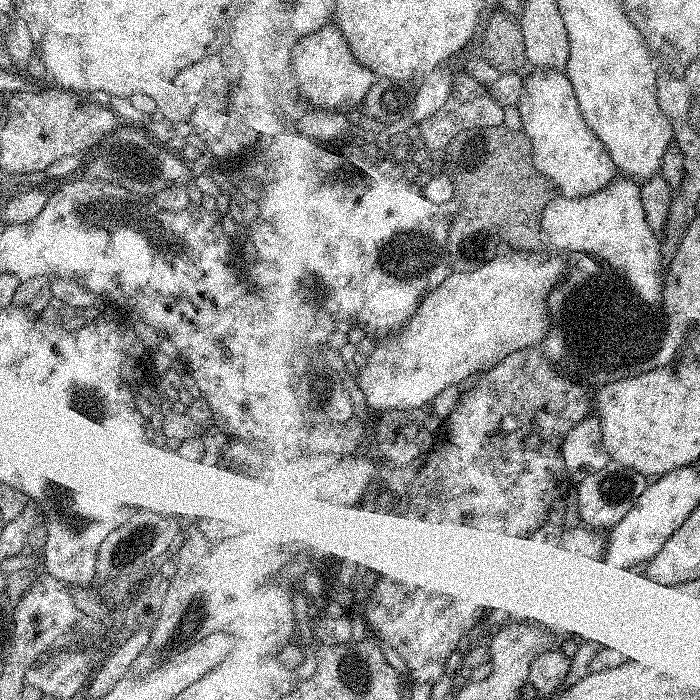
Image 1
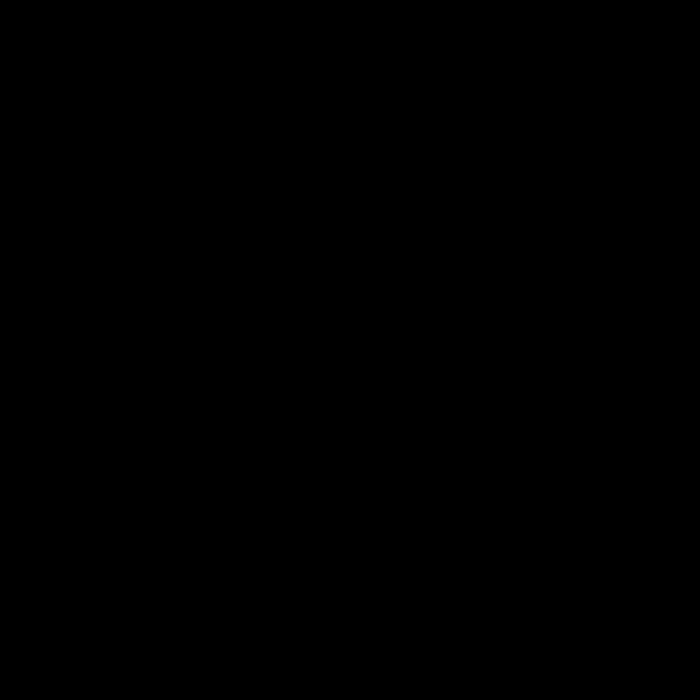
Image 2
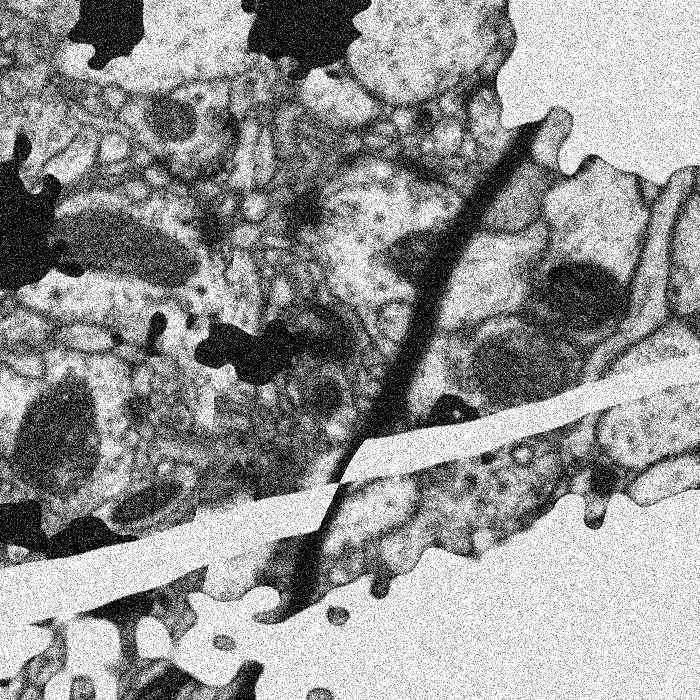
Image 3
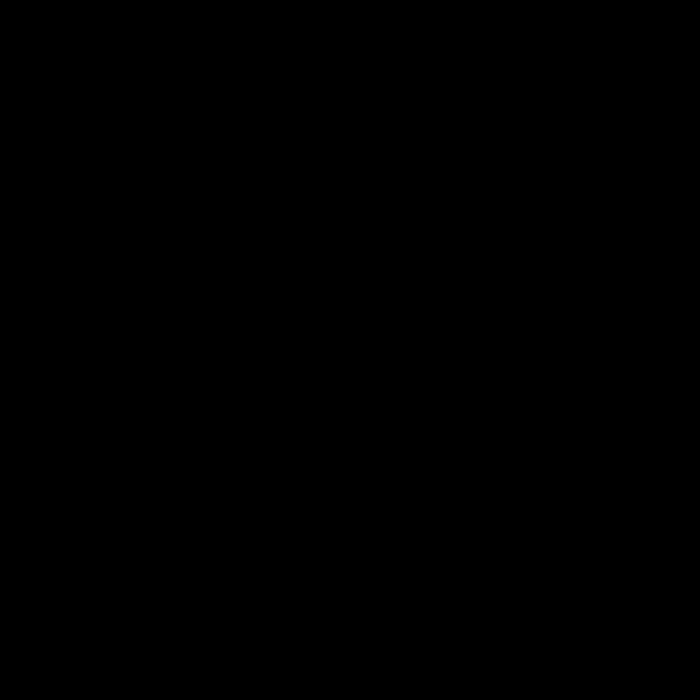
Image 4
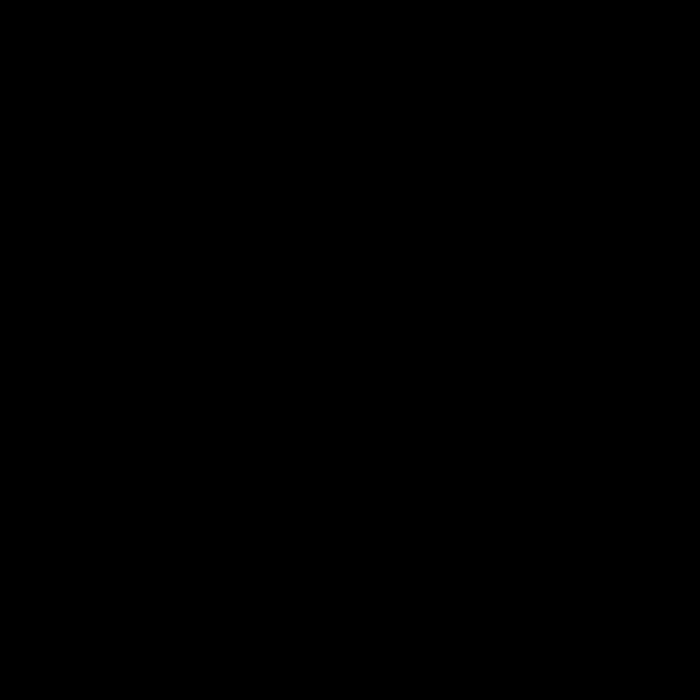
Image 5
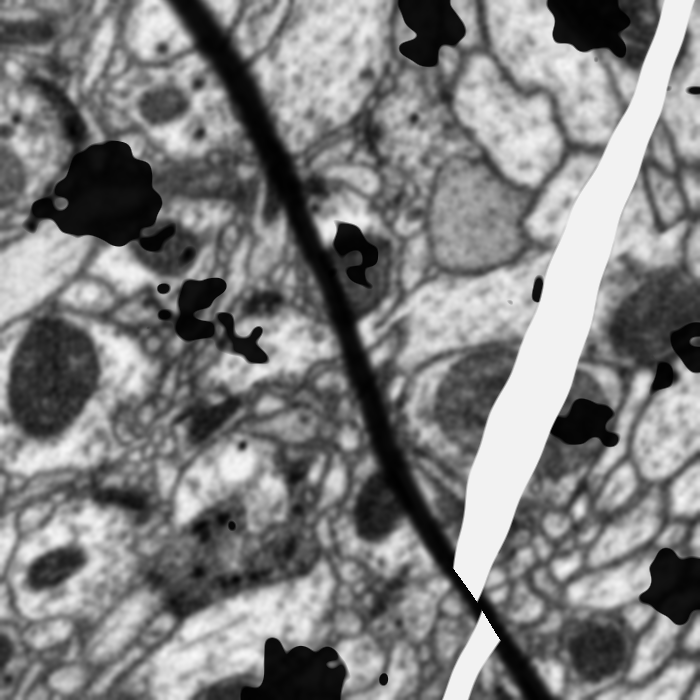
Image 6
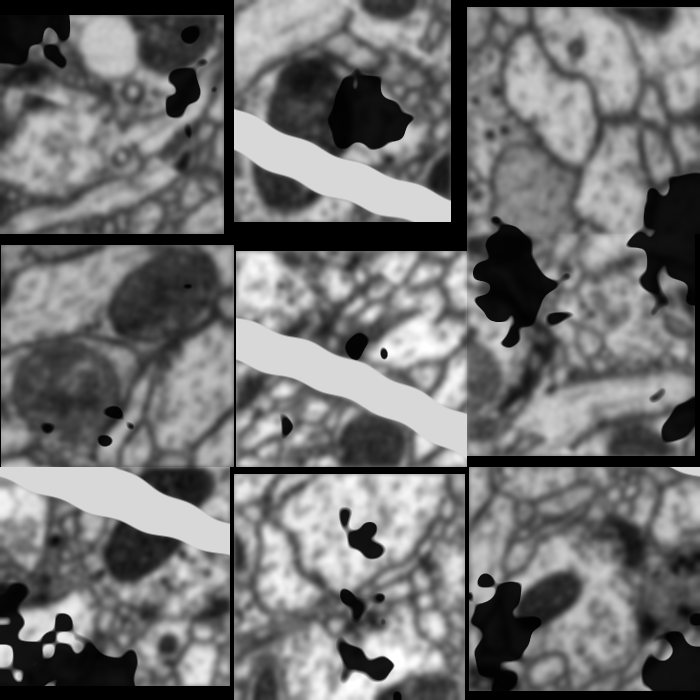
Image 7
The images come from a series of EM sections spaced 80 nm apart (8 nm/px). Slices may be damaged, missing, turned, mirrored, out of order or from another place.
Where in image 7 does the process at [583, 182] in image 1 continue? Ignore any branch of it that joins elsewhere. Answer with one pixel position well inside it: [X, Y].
[559, 108]

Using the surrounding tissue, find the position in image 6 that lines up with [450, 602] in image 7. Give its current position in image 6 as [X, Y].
[390, 158]

